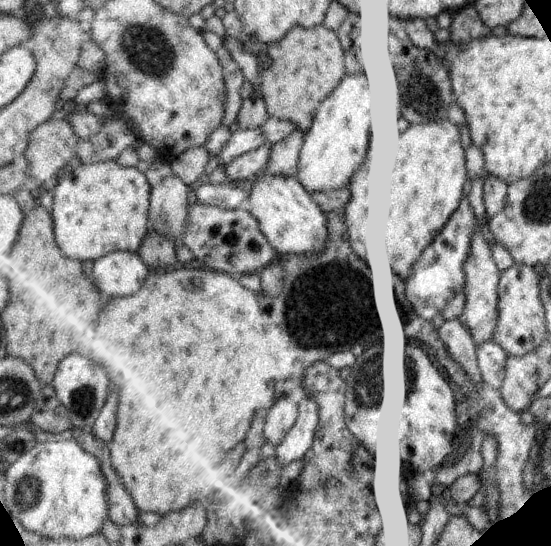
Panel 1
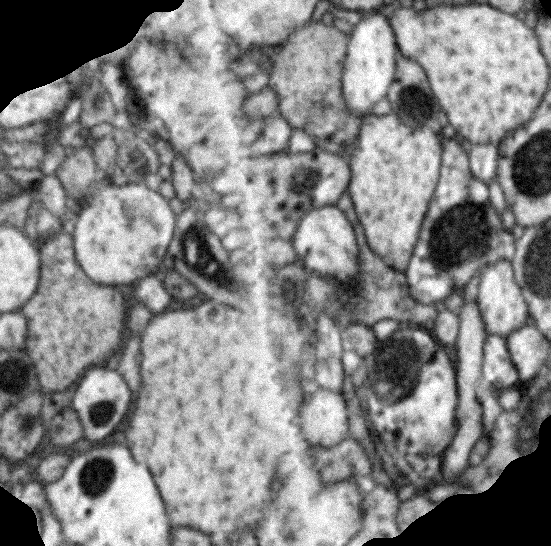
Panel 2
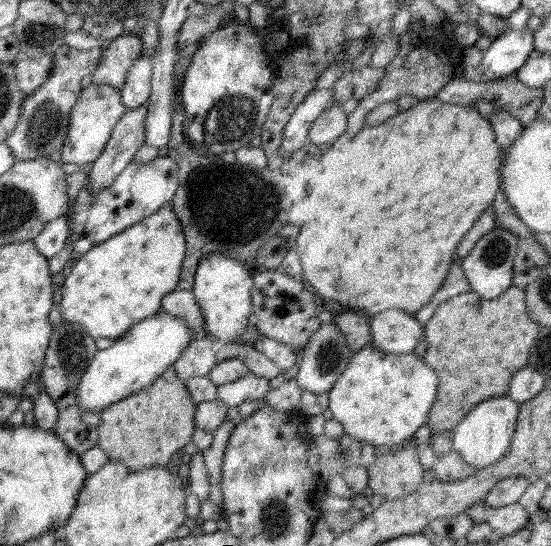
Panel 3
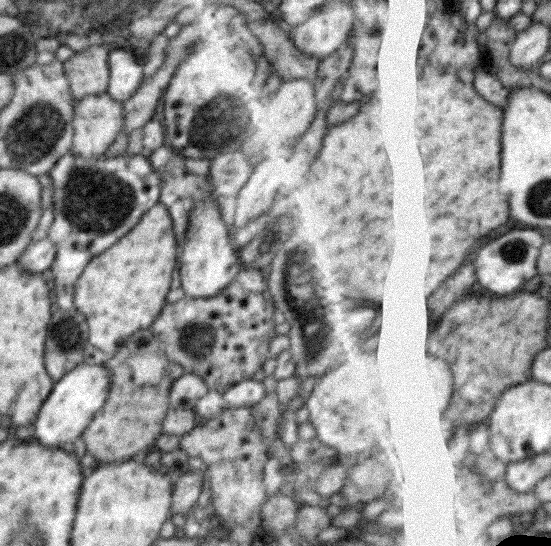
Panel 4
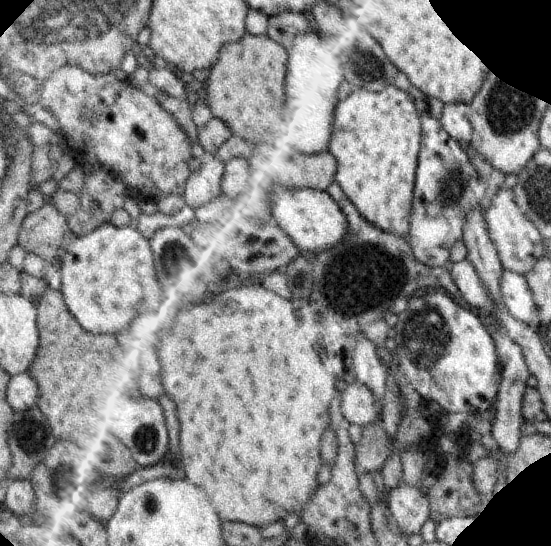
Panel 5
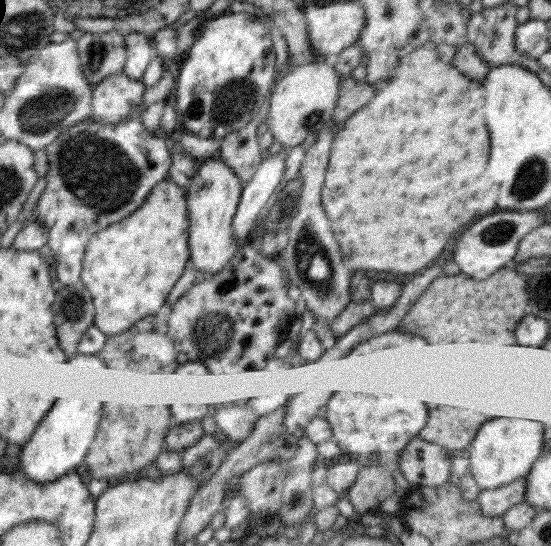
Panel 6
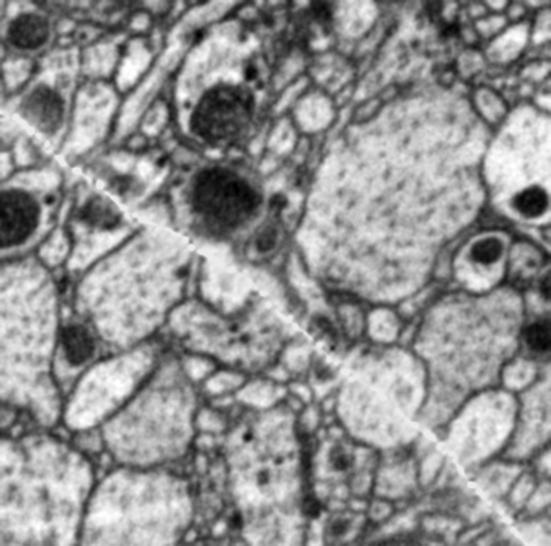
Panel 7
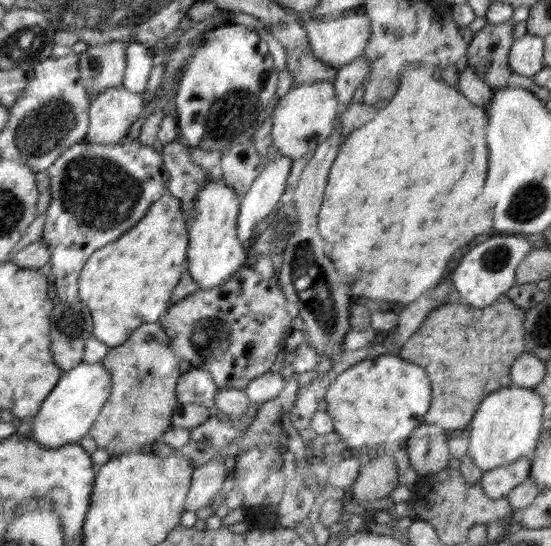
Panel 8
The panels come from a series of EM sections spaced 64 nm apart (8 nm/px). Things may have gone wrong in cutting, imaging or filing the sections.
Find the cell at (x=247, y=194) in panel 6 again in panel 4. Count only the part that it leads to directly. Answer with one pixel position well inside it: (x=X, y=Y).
(x=252, y=203)

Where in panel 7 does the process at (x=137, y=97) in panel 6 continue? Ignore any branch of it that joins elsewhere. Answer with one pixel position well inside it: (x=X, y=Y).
(x=96, y=105)

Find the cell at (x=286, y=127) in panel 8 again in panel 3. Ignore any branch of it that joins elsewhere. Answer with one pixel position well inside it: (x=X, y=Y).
(x=325, y=130)

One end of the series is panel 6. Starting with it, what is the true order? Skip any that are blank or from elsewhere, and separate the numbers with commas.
6, 8, 4, 2, 7, 5, 3, 1

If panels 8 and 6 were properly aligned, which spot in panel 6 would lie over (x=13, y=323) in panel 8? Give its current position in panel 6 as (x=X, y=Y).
(x=14, y=310)

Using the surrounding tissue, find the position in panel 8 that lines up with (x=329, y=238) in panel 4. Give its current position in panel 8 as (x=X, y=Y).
(x=348, y=241)

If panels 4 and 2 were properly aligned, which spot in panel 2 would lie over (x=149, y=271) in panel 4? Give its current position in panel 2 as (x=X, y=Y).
(x=380, y=207)

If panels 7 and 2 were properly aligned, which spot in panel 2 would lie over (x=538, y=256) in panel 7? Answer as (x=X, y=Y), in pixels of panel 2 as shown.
(x=57, y=437)

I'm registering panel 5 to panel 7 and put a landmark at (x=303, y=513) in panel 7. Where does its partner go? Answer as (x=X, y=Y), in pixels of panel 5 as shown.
(x=84, y=138)

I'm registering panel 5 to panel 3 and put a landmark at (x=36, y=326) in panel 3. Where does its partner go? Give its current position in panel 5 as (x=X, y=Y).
(x=403, y=52)

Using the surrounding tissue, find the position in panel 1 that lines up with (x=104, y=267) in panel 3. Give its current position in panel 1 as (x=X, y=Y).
(x=435, y=192)

